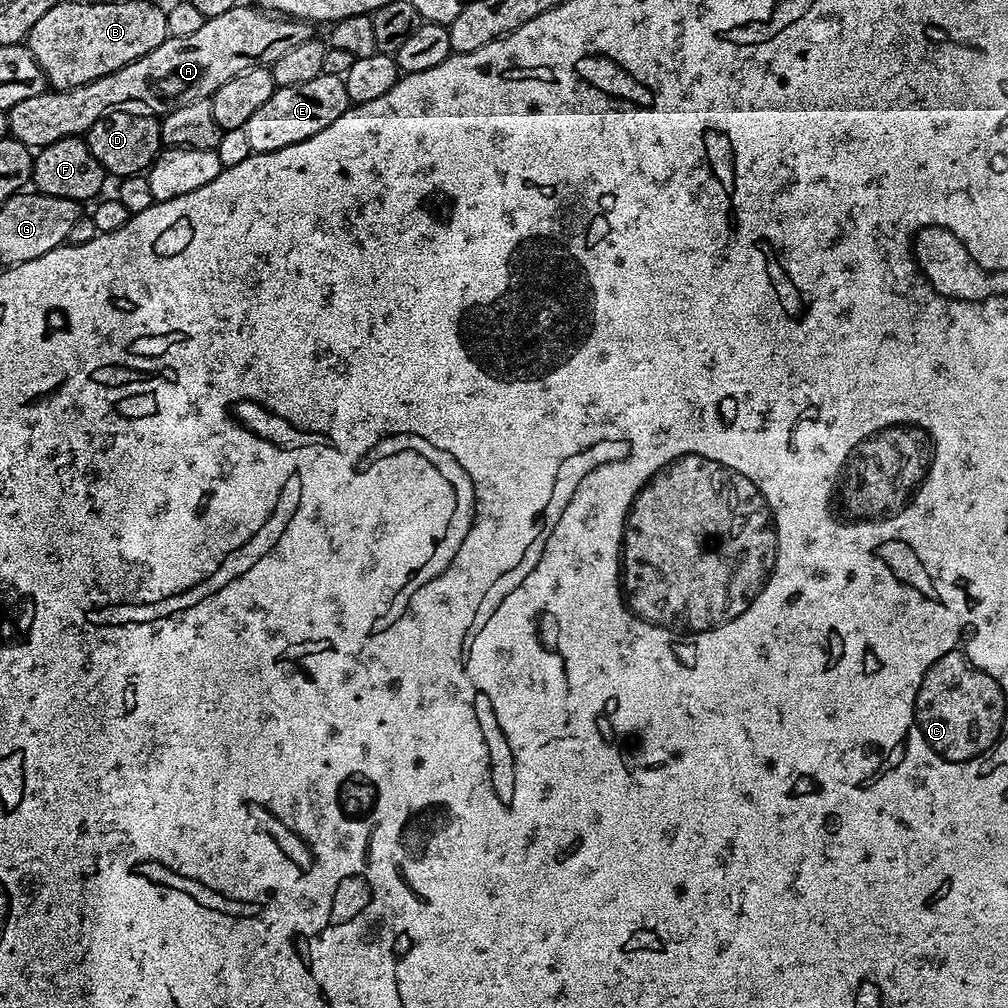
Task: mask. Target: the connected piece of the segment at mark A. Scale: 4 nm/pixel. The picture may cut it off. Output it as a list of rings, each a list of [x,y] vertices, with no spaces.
[[[237,6],[226,10],[226,14],[218,14],[218,18],[205,20],[198,30],[198,34],[190,34],[186,38],[169,36],[150,54],[114,70],[114,74],[106,74],[89,84],[83,84],[77,88],[67,90],[46,90],[42,94],[34,94],[34,98],[25,98],[23,102],[18,102],[13,108],[7,109],[8,130],[11,139],[22,142],[30,150],[39,150],[58,142],[67,136],[83,137],[94,122],[109,110],[119,109],[121,106],[128,106],[131,100],[137,100],[140,104],[145,104],[147,111],[152,114],[163,114],[172,112],[178,106],[186,102],[194,102],[210,98],[222,82],[230,82],[234,74],[242,74],[242,70],[250,70],[250,66],[263,64],[270,66],[286,54],[293,46],[299,46],[301,42],[313,39],[313,25],[307,20],[295,20],[292,16],[282,16],[265,12],[259,6],[253,8],[243,8]]]

